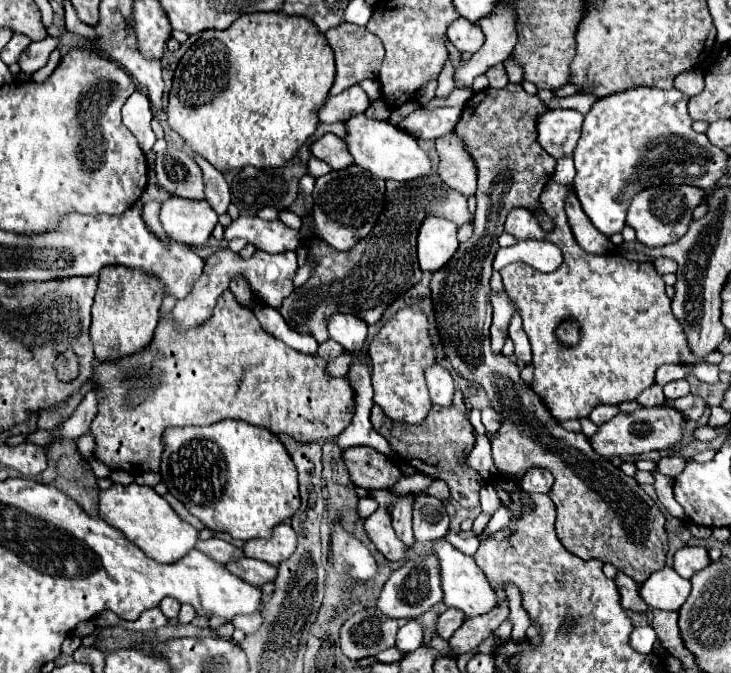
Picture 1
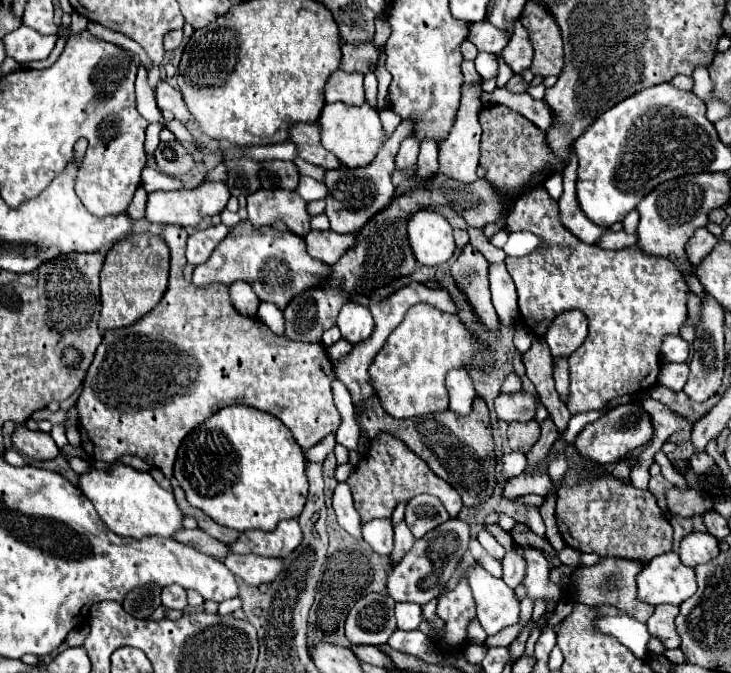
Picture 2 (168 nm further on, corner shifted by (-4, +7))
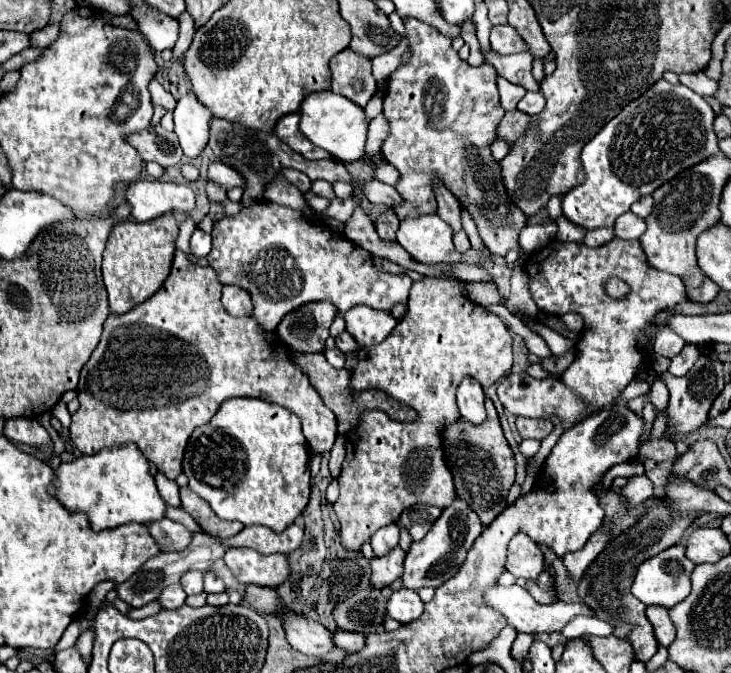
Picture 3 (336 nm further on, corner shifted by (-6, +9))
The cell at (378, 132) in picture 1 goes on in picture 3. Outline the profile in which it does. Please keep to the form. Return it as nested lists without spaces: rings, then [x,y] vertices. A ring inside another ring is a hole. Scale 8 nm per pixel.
[[[323,91],[323,93],[311,93],[303,105],[301,105],[301,123],[299,123],[303,135],[317,147],[329,151],[335,159],[339,159],[341,163],[355,163],[359,159],[365,157],[365,141],[367,141],[367,131],[369,131],[369,119],[365,117],[365,109],[361,109],[359,105],[351,103],[347,97],[335,95],[331,91]]]

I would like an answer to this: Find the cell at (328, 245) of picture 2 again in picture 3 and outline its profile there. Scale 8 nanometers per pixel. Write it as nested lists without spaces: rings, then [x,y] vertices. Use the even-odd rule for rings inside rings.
[[[433,179],[433,191],[439,205],[439,217],[451,225],[453,231],[461,231],[461,219],[459,219],[459,201],[453,197],[453,193],[439,181]]]

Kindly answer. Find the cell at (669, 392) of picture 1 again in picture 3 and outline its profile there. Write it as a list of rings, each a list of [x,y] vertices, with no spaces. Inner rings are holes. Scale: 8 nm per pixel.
[[[685,345],[685,349],[677,357],[671,359],[671,365],[667,371],[675,377],[683,377],[693,367],[697,357],[699,357],[699,349],[695,345]]]

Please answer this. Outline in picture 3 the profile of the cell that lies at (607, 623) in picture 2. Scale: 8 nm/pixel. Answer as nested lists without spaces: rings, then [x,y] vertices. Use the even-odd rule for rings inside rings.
[[[579,617],[579,619],[571,619],[571,623],[567,623],[567,627],[563,627],[561,637],[563,641],[575,639],[575,637],[583,637],[583,635],[597,635],[597,637],[609,637],[613,635],[611,625],[607,625],[607,621],[599,619],[599,617]]]

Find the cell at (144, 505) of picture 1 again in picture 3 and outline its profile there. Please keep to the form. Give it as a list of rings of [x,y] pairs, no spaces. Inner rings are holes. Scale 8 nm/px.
[[[121,445],[121,447],[111,447],[111,449],[103,449],[97,455],[81,455],[79,459],[71,461],[71,463],[61,463],[55,469],[55,497],[63,501],[63,505],[67,509],[81,509],[89,515],[91,519],[91,527],[93,531],[103,531],[103,529],[113,529],[119,527],[123,523],[153,523],[165,517],[167,511],[167,503],[161,499],[155,479],[149,473],[149,465],[145,455],[137,449],[137,445]]]

